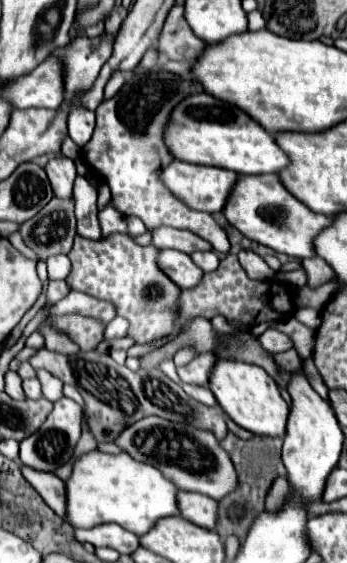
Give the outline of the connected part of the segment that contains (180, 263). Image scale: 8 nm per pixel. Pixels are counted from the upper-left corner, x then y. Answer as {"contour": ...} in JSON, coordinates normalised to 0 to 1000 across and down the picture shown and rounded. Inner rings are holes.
{"contour":[[[464,444],[458,469],[470,469],[470,480],[516,504],[522,515],[562,512],[585,497],[585,480],[550,462],[545,451],[527,451],[516,444]]]}

